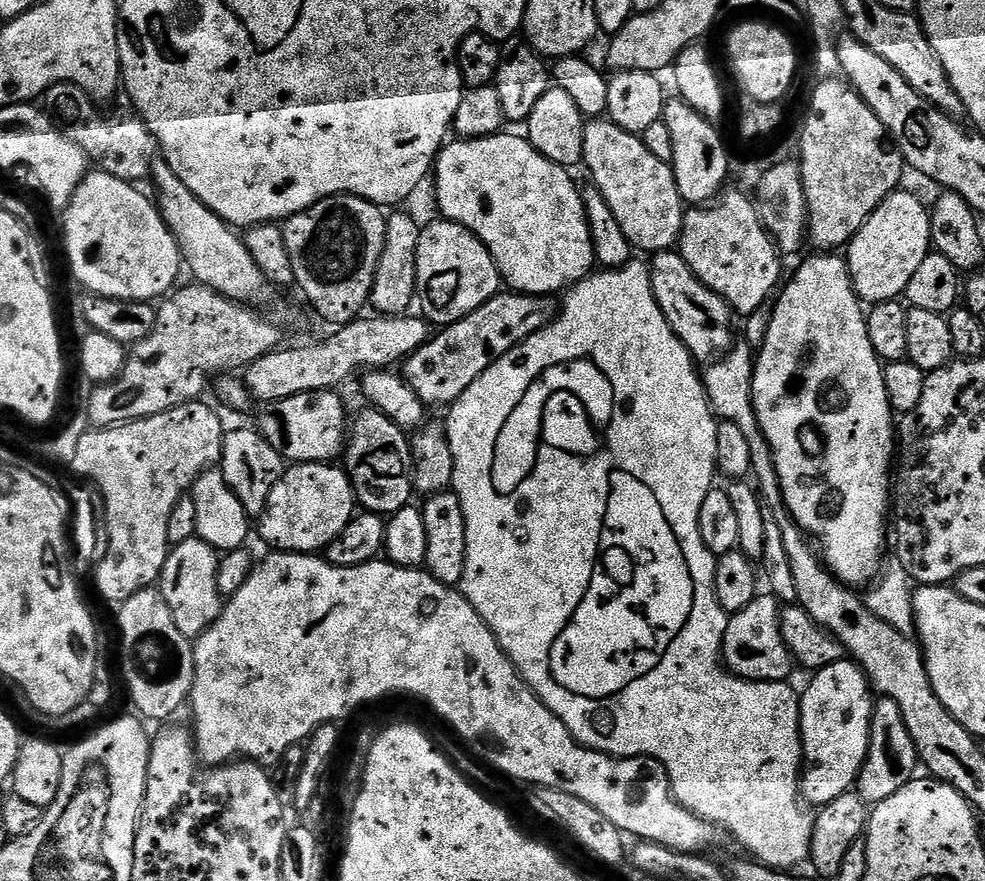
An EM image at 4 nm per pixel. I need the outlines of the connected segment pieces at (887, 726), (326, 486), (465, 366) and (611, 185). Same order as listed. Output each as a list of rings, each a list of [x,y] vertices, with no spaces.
[[[880,696],[872,705],[872,721],[870,722],[870,746],[866,754],[866,762],[862,762],[862,770],[856,779],[854,791],[870,806],[875,806],[890,794],[898,794],[917,775],[916,768],[920,764],[920,755],[914,746],[914,738],[910,738],[910,730],[906,730],[906,718],[902,718],[902,710],[894,698]]]
[[[332,462],[323,464],[293,463],[281,472],[280,481],[270,490],[266,510],[258,517],[260,536],[269,549],[278,552],[320,554],[346,530],[358,512],[352,477]]]
[[[501,290],[494,298],[478,306],[474,314],[437,331],[440,332],[437,336],[435,333],[427,344],[407,357],[402,375],[425,406],[451,406],[495,360],[514,350],[514,346],[538,330],[548,327],[557,315],[558,300],[555,295],[526,296],[523,292]]]
[[[592,118],[585,123],[583,146],[583,167],[588,167],[591,183],[610,202],[610,210],[614,210],[614,218],[618,218],[618,226],[622,226],[622,234],[626,234],[633,249],[641,248],[647,254],[675,249],[686,205],[682,194],[678,194],[671,164],[654,158],[637,133],[622,130],[607,118]]]

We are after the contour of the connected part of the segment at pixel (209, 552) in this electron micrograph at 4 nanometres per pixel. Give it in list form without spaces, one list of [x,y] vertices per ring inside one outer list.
[[[193,538],[175,545],[168,553],[168,561],[162,570],[158,581],[158,590],[164,596],[166,606],[170,606],[170,614],[174,614],[174,626],[182,630],[182,634],[189,638],[201,636],[211,624],[220,617],[222,597],[218,590],[218,553],[207,542]]]

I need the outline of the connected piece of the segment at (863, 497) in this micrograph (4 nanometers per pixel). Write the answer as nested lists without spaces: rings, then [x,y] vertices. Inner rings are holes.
[[[812,254],[812,257],[793,274],[792,281],[788,285],[787,283],[783,285],[784,293],[782,288],[775,297],[770,330],[767,331],[765,344],[754,360],[752,401],[754,410],[758,414],[758,422],[762,426],[762,434],[766,434],[766,442],[770,442],[770,450],[774,454],[774,466],[778,466],[778,478],[790,514],[796,519],[803,532],[818,541],[822,549],[822,559],[828,565],[828,569],[849,588],[860,590],[863,589],[863,584],[870,583],[879,574],[880,563],[884,560],[884,539],[887,536],[889,539],[890,536],[889,529],[888,532],[884,529],[884,515],[887,512],[889,515],[890,512],[890,493],[894,488],[894,449],[898,444],[898,436],[894,431],[894,413],[886,398],[884,364],[876,357],[874,346],[870,346],[866,308],[852,285],[847,259],[843,255],[838,255],[840,254]]]

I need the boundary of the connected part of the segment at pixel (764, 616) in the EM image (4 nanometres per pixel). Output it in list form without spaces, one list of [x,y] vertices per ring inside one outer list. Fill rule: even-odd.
[[[758,594],[750,606],[729,615],[722,653],[729,672],[753,682],[784,682],[789,679],[794,661],[790,650],[786,650],[786,642],[782,642],[781,607],[781,601],[775,596]]]

